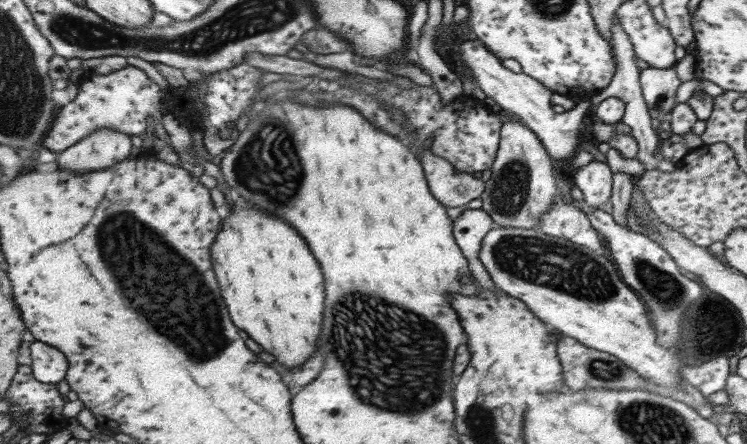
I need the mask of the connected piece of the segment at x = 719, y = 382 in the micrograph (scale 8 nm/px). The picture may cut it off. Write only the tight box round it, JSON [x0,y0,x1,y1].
[678,356,729,397]

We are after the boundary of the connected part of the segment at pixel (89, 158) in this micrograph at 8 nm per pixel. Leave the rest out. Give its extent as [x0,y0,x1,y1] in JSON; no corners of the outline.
[57,128,133,172]

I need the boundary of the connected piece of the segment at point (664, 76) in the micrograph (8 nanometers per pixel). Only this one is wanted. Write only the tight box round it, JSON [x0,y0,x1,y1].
[639,66,681,120]

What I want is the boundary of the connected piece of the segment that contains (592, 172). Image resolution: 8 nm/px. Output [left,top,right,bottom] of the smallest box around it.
[572,159,611,210]

